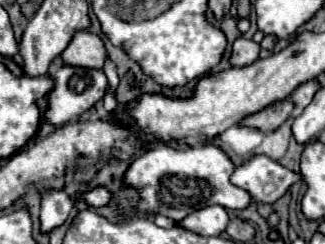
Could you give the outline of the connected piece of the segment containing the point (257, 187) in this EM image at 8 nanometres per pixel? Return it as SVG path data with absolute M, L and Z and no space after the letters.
M255 155L231 175L231 183L245 189L253 201L275 203L301 175L285 169L267 155Z

